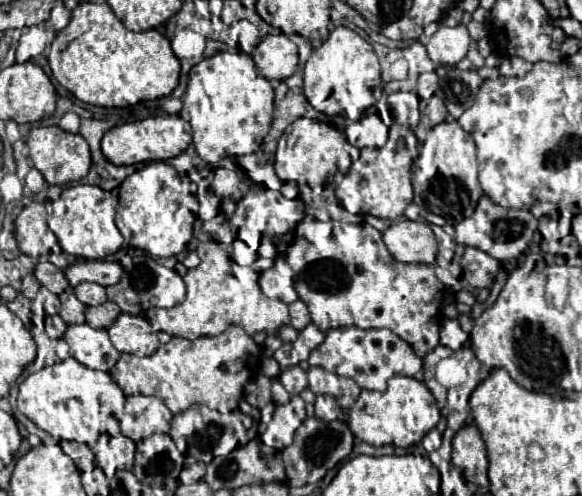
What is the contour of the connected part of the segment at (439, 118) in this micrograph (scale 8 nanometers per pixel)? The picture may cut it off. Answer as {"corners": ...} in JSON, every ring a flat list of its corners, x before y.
{"corners":[[432,97,428,101,420,101,420,123,414,129,418,141,422,143,426,133,432,127,436,127,438,123,442,123,446,119,446,115,448,115,448,111,446,111,446,105,444,105,444,101,440,97]]}

